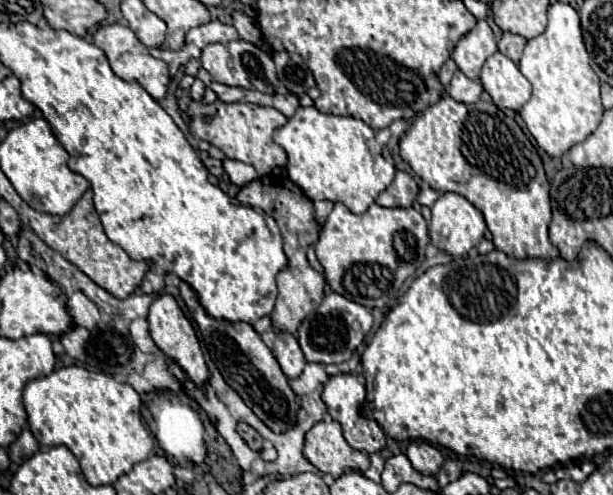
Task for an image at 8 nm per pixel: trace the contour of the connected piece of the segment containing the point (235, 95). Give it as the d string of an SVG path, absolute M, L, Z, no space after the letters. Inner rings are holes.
M216 81L210 83L210 89L212 89L212 91L218 95L218 99L224 101L224 103L240 103L240 101L244 101L244 95L246 95L246 91L240 89L240 87L226 87L226 85L216 83Z

